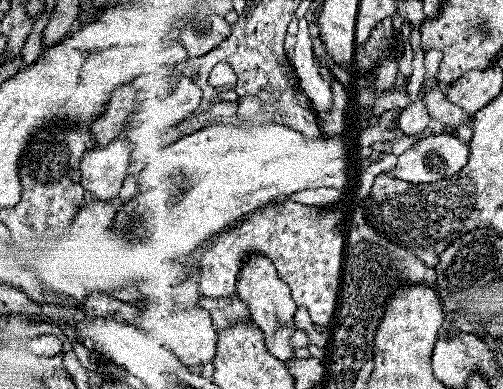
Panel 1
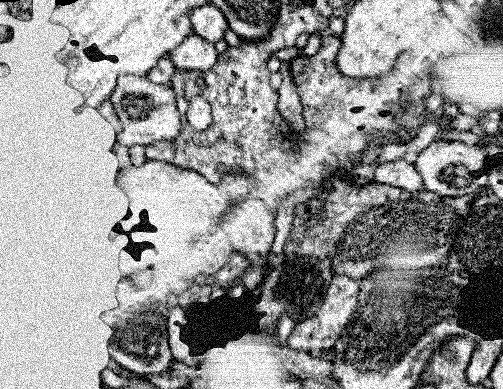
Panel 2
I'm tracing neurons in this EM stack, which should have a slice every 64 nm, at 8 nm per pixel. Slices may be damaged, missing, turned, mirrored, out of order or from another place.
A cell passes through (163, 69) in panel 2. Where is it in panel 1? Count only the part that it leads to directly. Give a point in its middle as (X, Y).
(172, 55)

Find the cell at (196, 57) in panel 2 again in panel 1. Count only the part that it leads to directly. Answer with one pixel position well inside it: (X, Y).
(204, 32)

